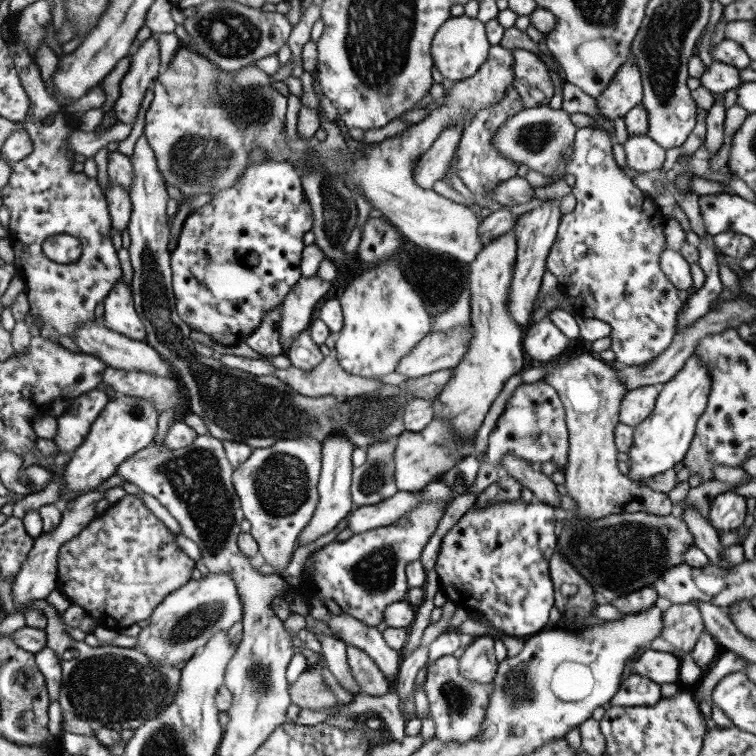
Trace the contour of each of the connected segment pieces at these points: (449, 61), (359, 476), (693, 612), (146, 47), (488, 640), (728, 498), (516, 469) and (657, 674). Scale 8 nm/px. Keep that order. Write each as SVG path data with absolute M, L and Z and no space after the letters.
M465 15L449 17L440 26L429 48L433 66L443 77L444 83L455 83L475 75L486 60L490 45L486 40L484 23Z
M390 437L365 448L365 462L352 469L349 494L353 507L375 505L398 492L392 462L395 445L395 437Z
M664 604L661 617L660 639L679 652L689 652L703 631L704 624L697 605Z
M153 34L143 43L135 45L129 55L131 64L118 84L117 98L112 107L120 123L132 126L145 91L159 75L159 48L155 38L156 34Z
M489 635L473 637L457 659L459 674L473 683L487 684L494 679L498 657L494 655L494 638Z
M727 491L713 497L707 519L715 531L722 533L739 528L746 512L746 498L733 491Z
M506 454L502 458L500 466L505 468L508 476L518 480L522 486L531 491L535 500L541 501L553 509L560 509L559 492L555 489L556 484L547 475L543 475L538 467L515 458L512 454Z
M645 649L631 662L631 673L657 684L678 683L680 659L668 652Z

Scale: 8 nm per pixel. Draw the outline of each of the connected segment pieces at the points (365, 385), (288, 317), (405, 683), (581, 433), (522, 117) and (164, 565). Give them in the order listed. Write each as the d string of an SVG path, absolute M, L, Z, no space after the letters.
M327 355L313 370L301 370L291 365L287 369L277 368L273 375L295 392L311 397L333 395L350 398L369 394L383 385L377 379L349 374L339 365L333 356Z
M317 275L309 278L300 276L285 296L279 310L278 340L283 352L287 352L292 336L307 329L315 304L329 290L330 282L322 280Z
M419 646L419 648L413 650L412 653L409 653L405 658L403 658L403 660L400 661L399 670L396 674L395 685L390 687L391 690L395 690L398 694L399 711L403 716L404 722L415 717L414 714L403 714L403 702L413 686L413 680L415 680L415 676L417 676L417 672L419 672L419 668L426 663L427 653L427 647Z
M581 353L572 356L564 365L549 369L542 377L545 383L555 389L564 410L565 424L568 432L568 451L566 463L561 470L567 496L575 503L570 513L573 520L601 520L607 515L616 513L643 512L646 514L665 516L671 513L672 503L667 494L657 493L644 483L632 482L617 469L617 452L614 445L614 428L619 420L619 405L626 388L616 375L610 363L595 359L591 354Z
M548 106L537 108L526 108L511 115L505 123L492 134L490 143L493 144L493 149L501 155L519 165L525 165L527 169L539 172L543 176L551 176L557 161L561 159L563 149L567 149L569 144L574 141L574 134L576 133L577 126L571 123L569 113L560 108L553 109Z
M125 494L121 500L117 500L114 504L105 510L102 514L99 514L95 520L91 520L90 524L87 524L79 534L71 538L69 541L63 543L57 552L56 559L56 574L57 584L56 590L61 594L64 594L71 603L75 603L80 606L85 614L90 616L96 623L96 627L102 627L113 630L122 630L129 625L139 622L139 620L148 620L153 612L153 609L174 590L181 588L186 582L189 582L191 572L194 568L194 561L183 554L183 552L175 545L175 535L171 534L169 530L159 521L155 516L143 506L143 502L139 500L139 496L133 496L133 494Z

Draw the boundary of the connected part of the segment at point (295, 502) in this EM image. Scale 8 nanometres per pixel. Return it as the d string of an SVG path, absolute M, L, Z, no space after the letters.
M309 435L278 440L265 448L254 448L247 460L231 475L240 508L251 526L249 535L258 547L265 564L281 577L291 560L297 536L317 507L317 483L321 464L321 443Z

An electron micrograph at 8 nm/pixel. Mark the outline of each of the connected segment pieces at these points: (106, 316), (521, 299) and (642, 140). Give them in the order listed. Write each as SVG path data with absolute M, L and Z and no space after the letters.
M118 280L103 302L102 323L131 340L145 341L146 332L135 312L130 285Z
M545 199L542 205L535 207L516 218L514 228L516 238L516 259L510 280L509 296L506 310L508 315L521 327L529 324L531 312L534 310L533 301L539 291L542 274L546 270L545 259L550 246L555 242L556 228L559 226L559 200Z
M632 134L621 146L625 152L625 164L628 169L646 173L662 168L665 150L647 134Z

